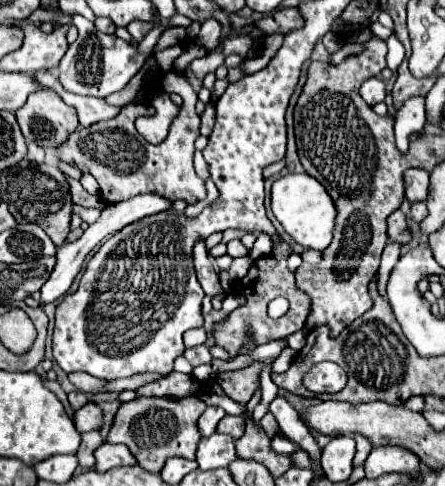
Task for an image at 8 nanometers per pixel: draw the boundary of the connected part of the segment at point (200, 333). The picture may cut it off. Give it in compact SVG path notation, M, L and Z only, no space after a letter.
M194 328L194 330L188 330L186 334L184 334L184 344L186 344L186 348L192 348L192 346L200 346L200 344L204 344L206 342L206 330L204 328Z

